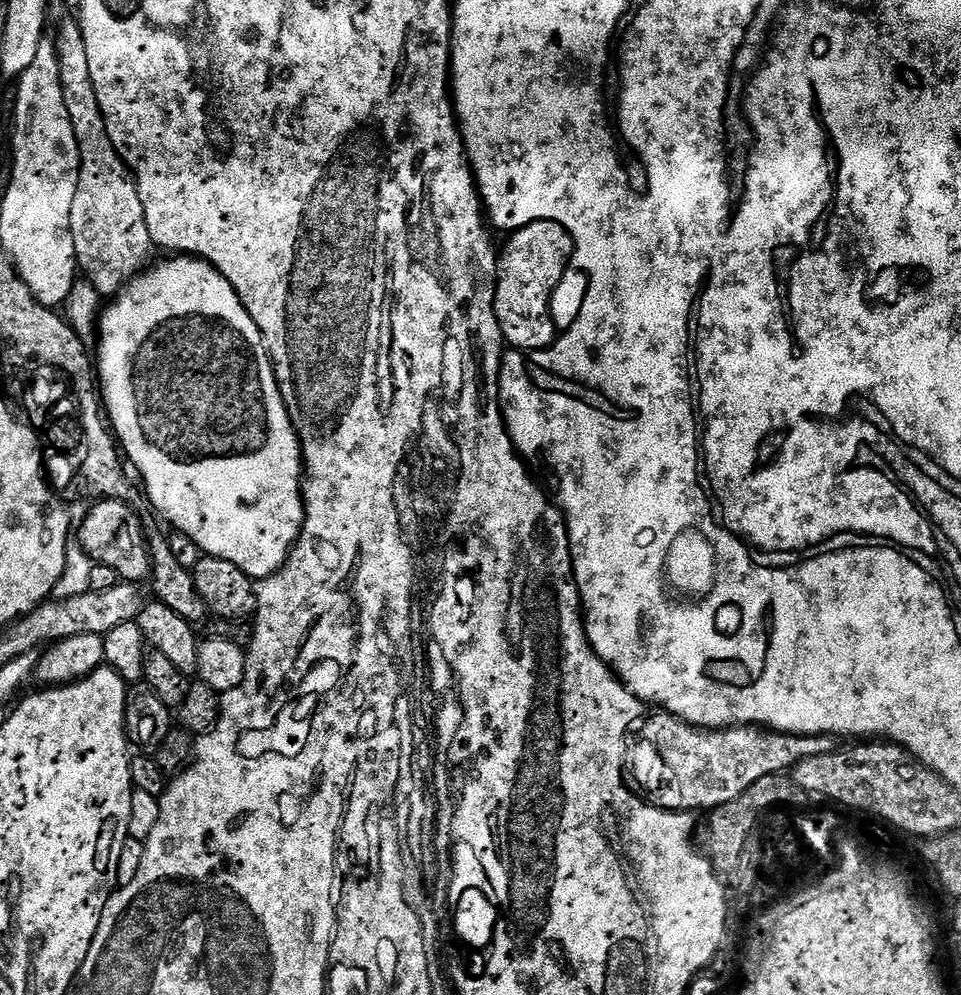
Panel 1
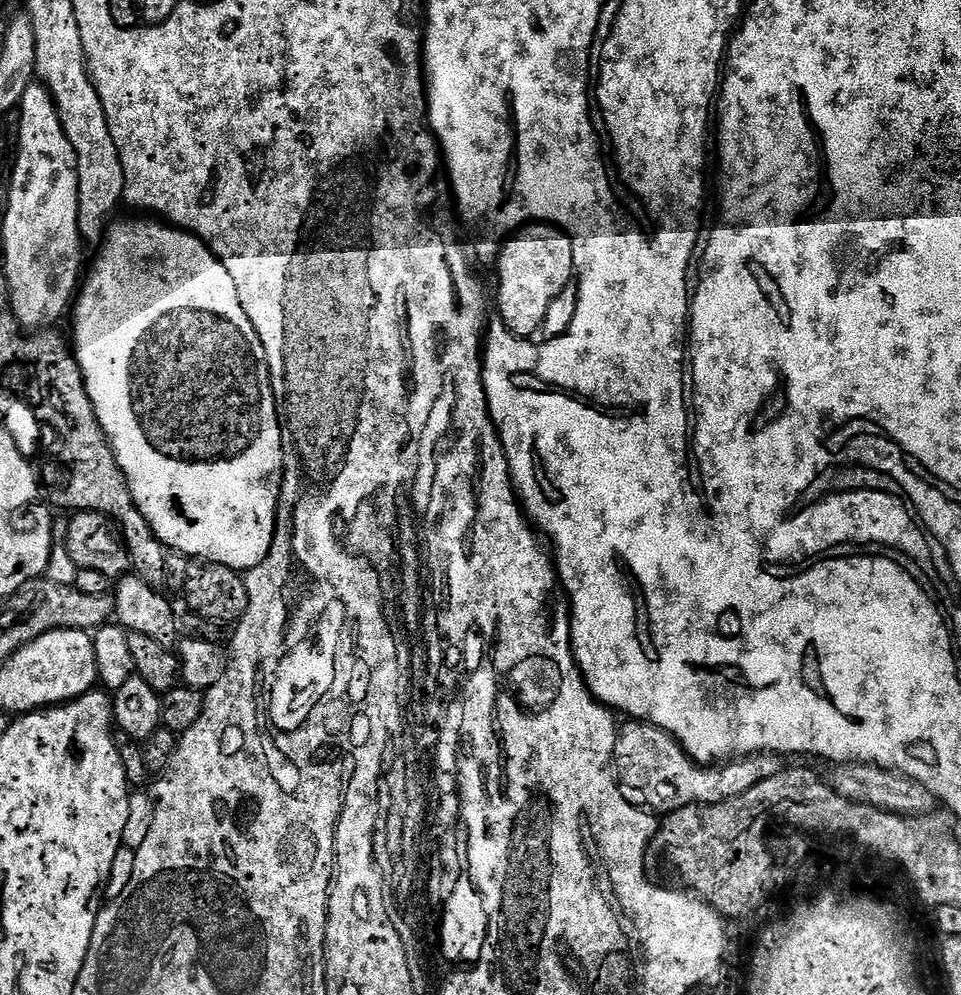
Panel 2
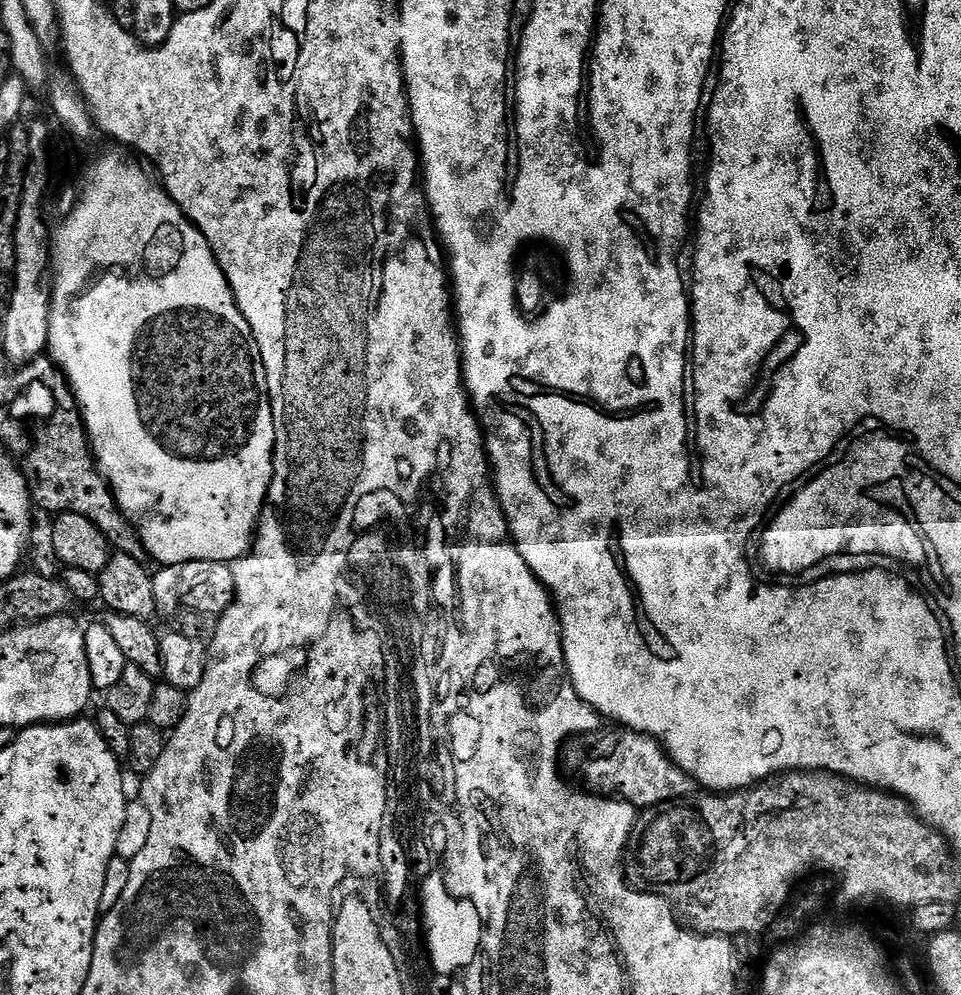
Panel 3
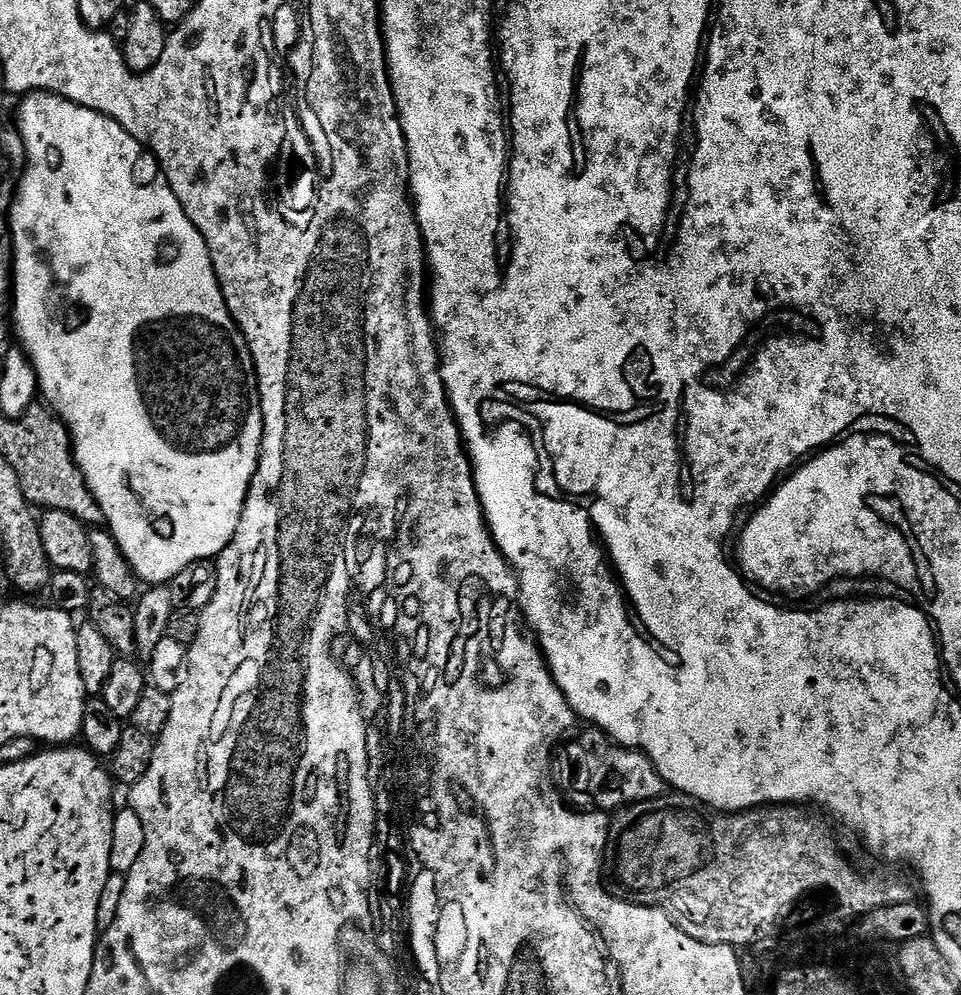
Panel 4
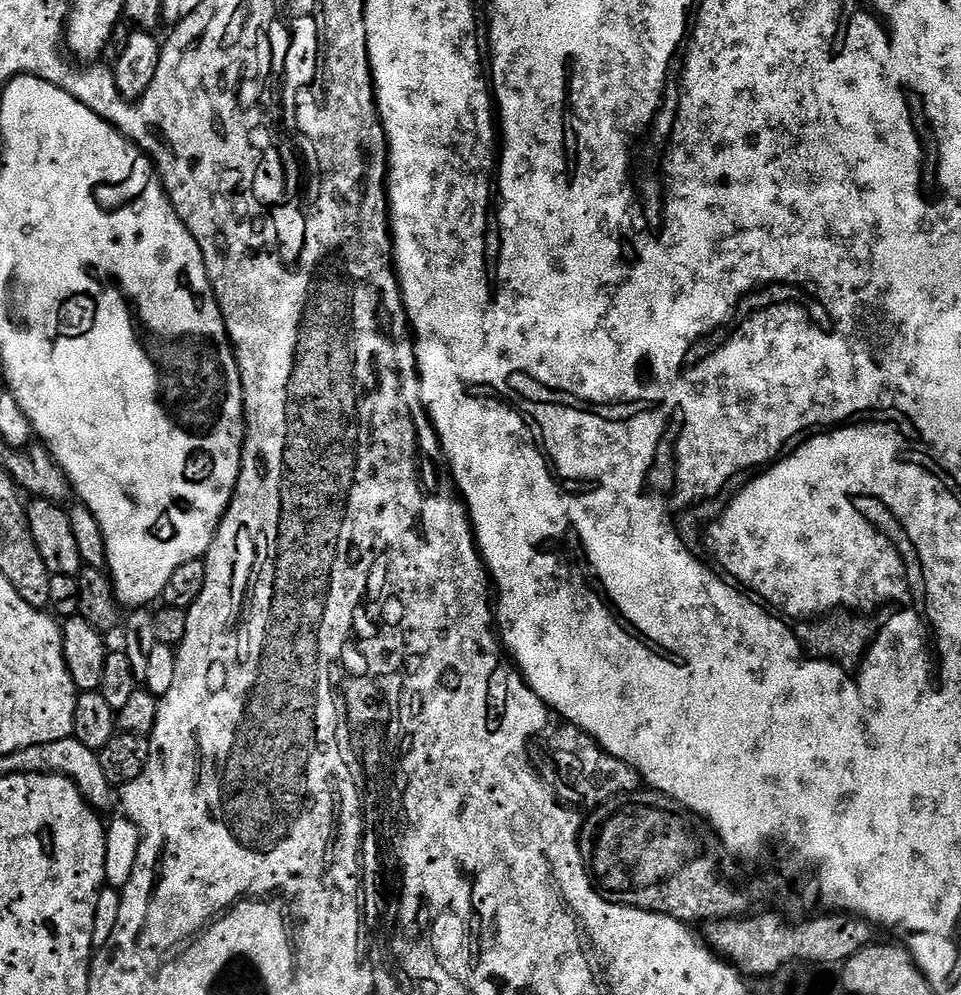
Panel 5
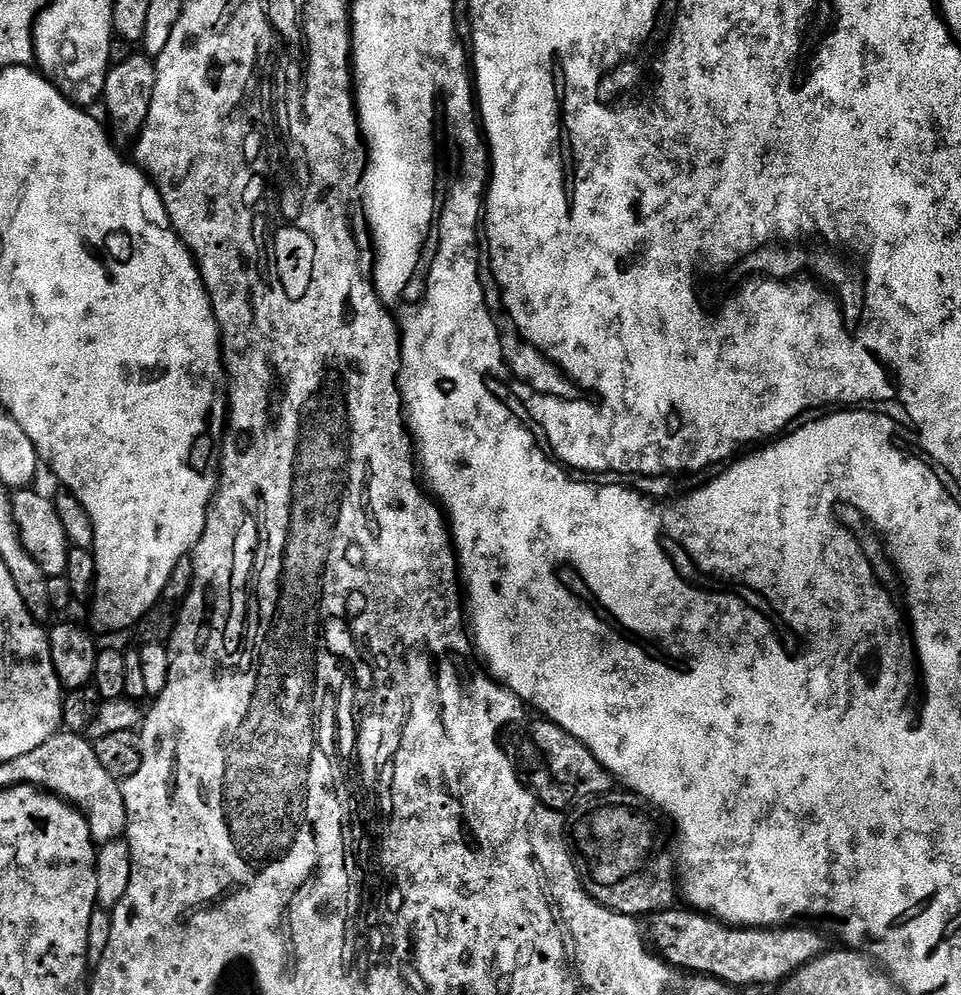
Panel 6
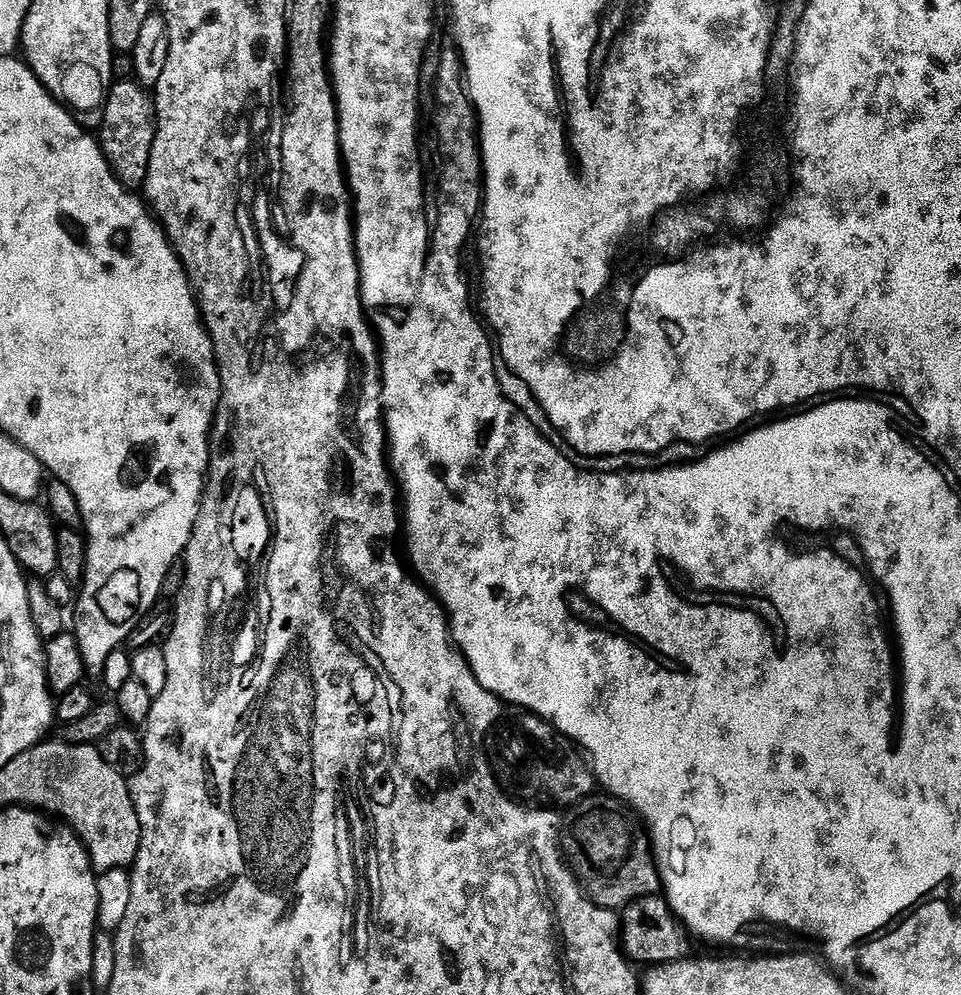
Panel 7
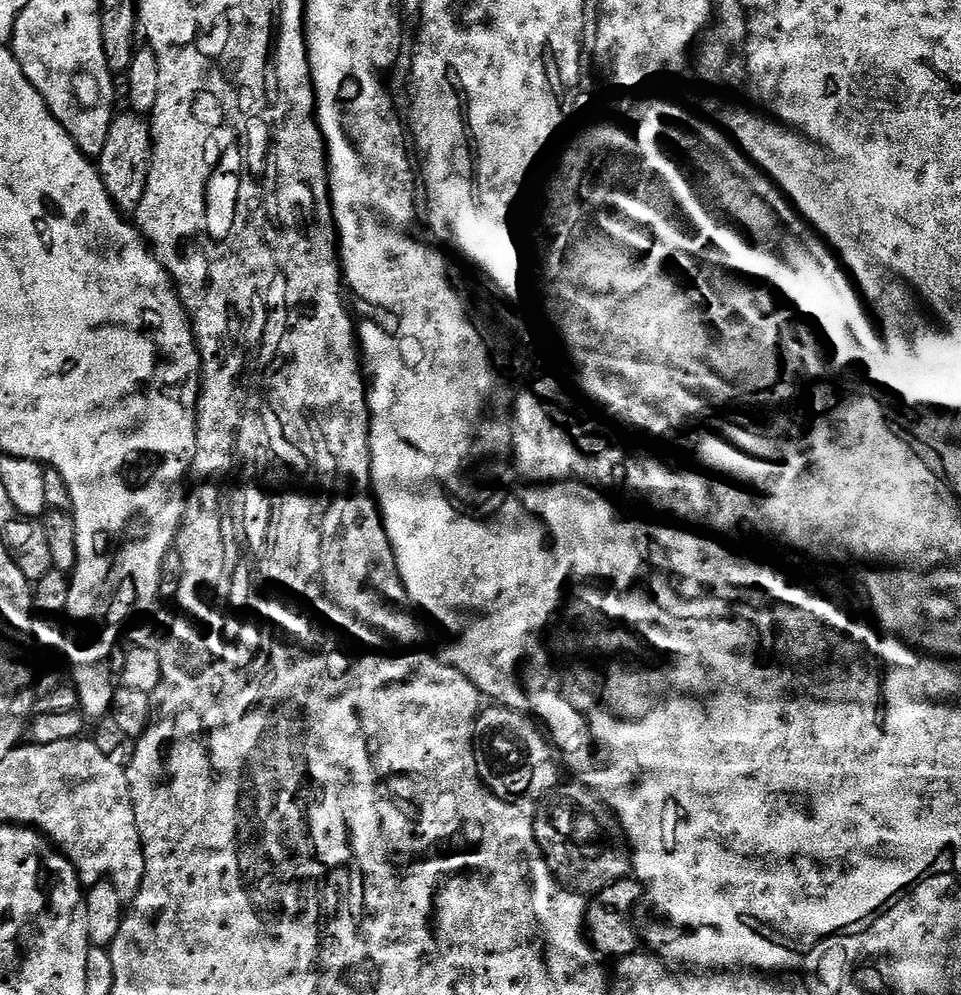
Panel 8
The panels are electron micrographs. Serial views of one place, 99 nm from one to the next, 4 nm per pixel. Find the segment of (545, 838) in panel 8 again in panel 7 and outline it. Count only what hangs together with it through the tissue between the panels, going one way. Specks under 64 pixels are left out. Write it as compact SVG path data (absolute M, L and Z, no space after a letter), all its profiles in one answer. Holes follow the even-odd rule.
M593 794L588 799L571 805L565 812L568 813L562 816L558 824L560 851L589 900L593 900L600 908L622 910L635 900L657 895L661 891L658 861L652 851L652 841L645 825L631 811L625 810L616 797Z

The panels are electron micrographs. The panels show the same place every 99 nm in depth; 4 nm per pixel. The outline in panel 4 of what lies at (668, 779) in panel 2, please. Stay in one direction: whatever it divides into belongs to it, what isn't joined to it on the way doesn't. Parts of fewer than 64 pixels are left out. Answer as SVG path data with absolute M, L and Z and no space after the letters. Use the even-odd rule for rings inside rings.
M584 726L581 732L573 731L567 740L560 761L558 756L554 764L554 784L569 805L580 810L612 814L627 805L641 804L643 800L655 800L665 795L664 780L644 752L609 740L606 733L595 726Z

